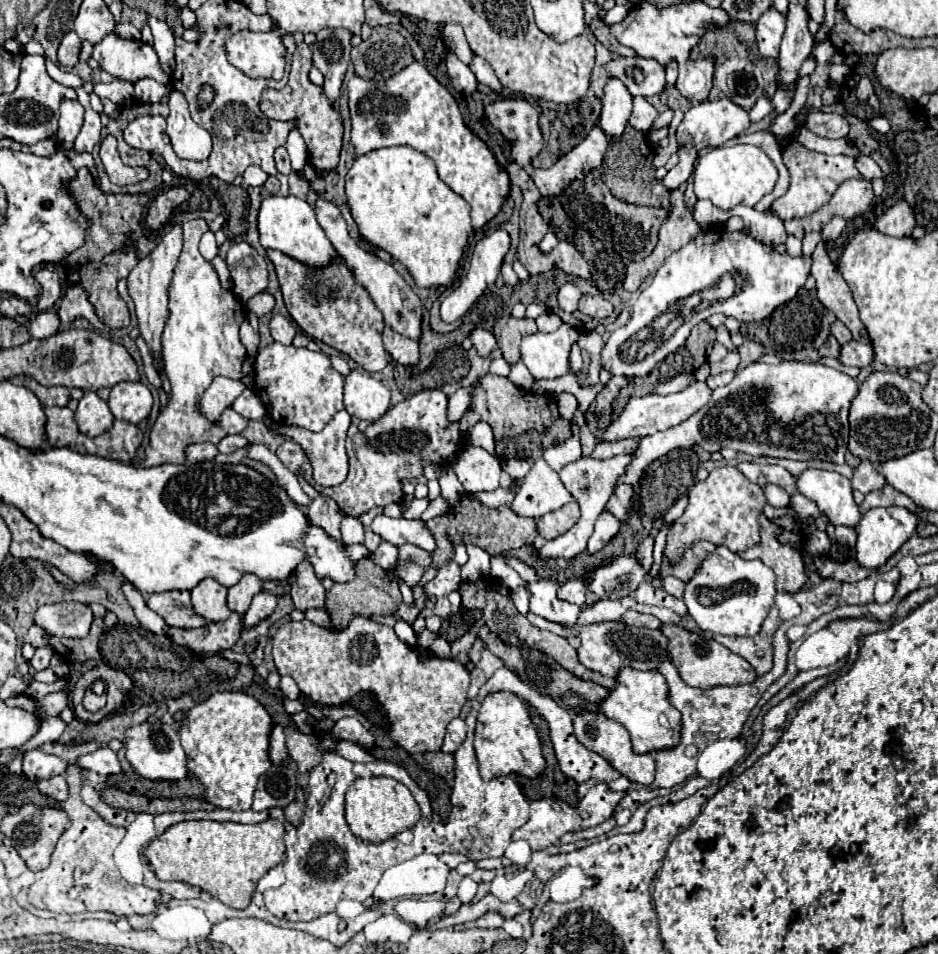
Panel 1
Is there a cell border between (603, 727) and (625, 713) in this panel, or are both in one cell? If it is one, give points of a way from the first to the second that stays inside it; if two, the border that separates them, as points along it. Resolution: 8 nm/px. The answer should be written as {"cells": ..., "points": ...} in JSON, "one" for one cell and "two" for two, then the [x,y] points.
{"cells":"two","points":[[601,712],[606,717],[617,721],[626,728],[626,731],[630,734],[634,753],[642,755],[650,753]]}

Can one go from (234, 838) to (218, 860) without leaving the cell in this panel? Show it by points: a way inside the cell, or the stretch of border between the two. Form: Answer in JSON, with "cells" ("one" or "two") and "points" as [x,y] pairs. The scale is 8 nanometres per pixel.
{"cells":"one","points":[[227,850]]}

